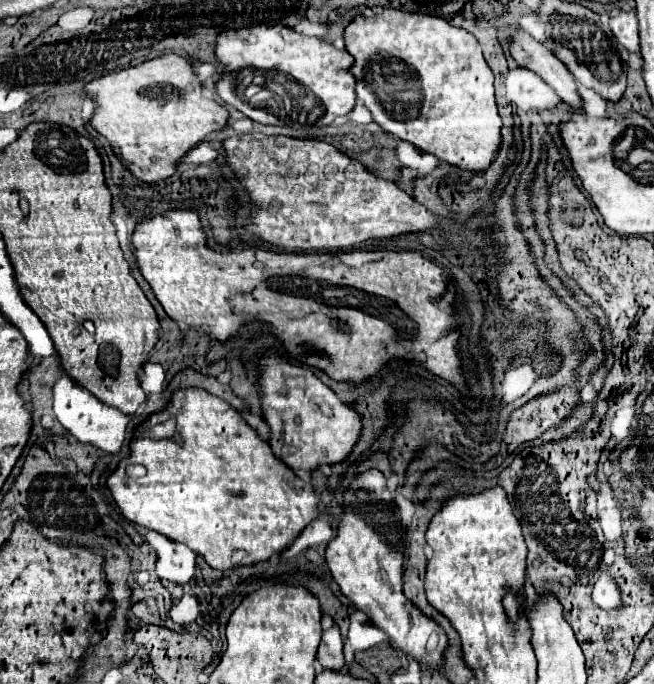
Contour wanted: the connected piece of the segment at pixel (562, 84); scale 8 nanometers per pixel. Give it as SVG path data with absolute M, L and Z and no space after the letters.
M520 31L510 43L510 53L520 67L540 75L566 105L570 105L574 111L582 111L582 97L578 93L576 79L566 69L566 65L548 51L548 47Z

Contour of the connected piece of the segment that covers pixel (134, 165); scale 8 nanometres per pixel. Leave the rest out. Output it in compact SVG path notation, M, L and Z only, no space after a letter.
M164 53L136 67L110 73L86 85L88 95L98 103L92 125L102 133L124 167L142 181L162 181L176 173L180 159L196 145L228 123L228 109L202 95L192 63L176 53Z

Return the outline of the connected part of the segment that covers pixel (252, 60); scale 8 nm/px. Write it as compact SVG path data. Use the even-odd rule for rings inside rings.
M274 25L274 27L252 27L252 29L228 29L218 35L216 41L216 57L224 65L224 75L222 81L218 83L218 95L222 101L228 105L234 105L238 111L248 115L250 119L264 123L264 125L282 125L282 127L294 127L294 129L304 129L304 127L326 127L334 123L336 117L348 115L354 105L356 105L356 79L350 73L350 65L354 65L354 57L344 49L336 49L328 41L320 41L318 37L308 37L292 31L290 27L284 25ZM242 69L262 69L262 71L278 71L284 75L290 75L294 79L294 93L278 101L278 113L272 111L272 101L268 99L268 107L260 109L254 105L248 105L240 97L234 95L234 73Z

